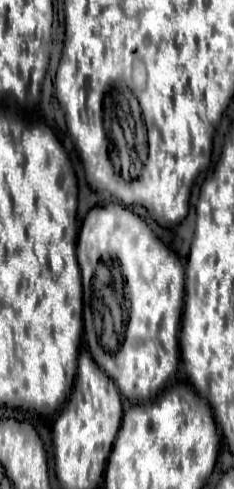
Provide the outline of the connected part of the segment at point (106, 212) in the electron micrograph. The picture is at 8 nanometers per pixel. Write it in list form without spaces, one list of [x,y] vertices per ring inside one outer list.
[[[111,203],[107,207],[93,207],[87,213],[80,227],[77,236],[76,255],[81,273],[95,273],[99,263],[117,263],[121,267],[121,275],[125,275],[125,285],[127,285],[127,295],[129,295],[129,319],[127,319],[127,335],[125,335],[123,327],[121,327],[121,331],[117,331],[113,325],[107,323],[107,319],[103,319],[103,313],[99,311],[99,307],[93,305],[93,277],[91,277],[89,289],[87,289],[87,285],[83,283],[83,275],[81,275],[85,345],[91,353],[93,361],[99,367],[103,367],[103,371],[117,383],[117,389],[121,391],[123,397],[127,397],[127,399],[157,397],[157,393],[167,385],[169,377],[177,371],[177,363],[179,363],[177,333],[179,333],[179,325],[181,325],[183,295],[185,295],[183,293],[185,291],[183,289],[183,285],[185,285],[183,263],[167,245],[163,245],[155,237],[155,233],[149,229],[149,225],[141,217],[137,217],[133,211],[125,209],[119,203]]]

